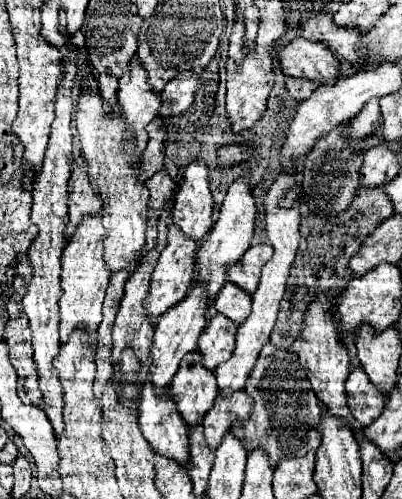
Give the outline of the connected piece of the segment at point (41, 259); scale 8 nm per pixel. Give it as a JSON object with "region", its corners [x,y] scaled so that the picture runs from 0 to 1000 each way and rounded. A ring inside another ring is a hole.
{"region":[[[174,154],[169,162],[154,162],[139,190],[139,234],[129,246],[129,267],[114,299],[114,315],[104,327],[104,343],[90,359],[85,383],[80,383],[80,417],[75,439],[95,451],[95,471],[75,495],[75,531],[85,539],[80,567],[55,599],[60,627],[75,639],[75,663],[80,663],[80,699],[85,727],[95,735],[95,772],[114,796],[109,796],[109,824],[119,840],[129,844],[129,856],[159,856],[154,844],[154,792],[134,788],[142,782],[144,760],[134,739],[132,719],[149,703],[149,679],[144,679],[144,603],[149,603],[149,511],[164,495],[159,479],[159,447],[169,443],[169,359],[174,359],[174,327],[179,327],[179,170]]]}

